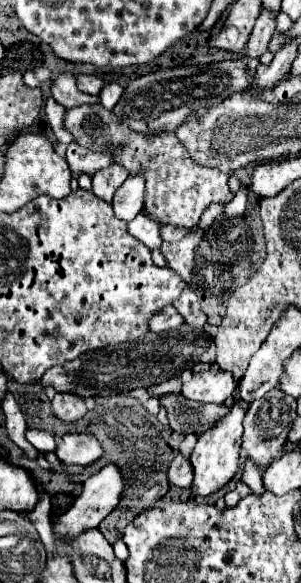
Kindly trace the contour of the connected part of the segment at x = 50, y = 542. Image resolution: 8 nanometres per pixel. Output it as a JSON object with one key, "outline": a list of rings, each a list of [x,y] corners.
{"outline":[[[37,484],[39,499],[33,512],[28,514],[30,521],[40,535],[40,539],[47,551],[47,556],[53,555],[55,545],[51,528],[51,497],[41,484]]]}

